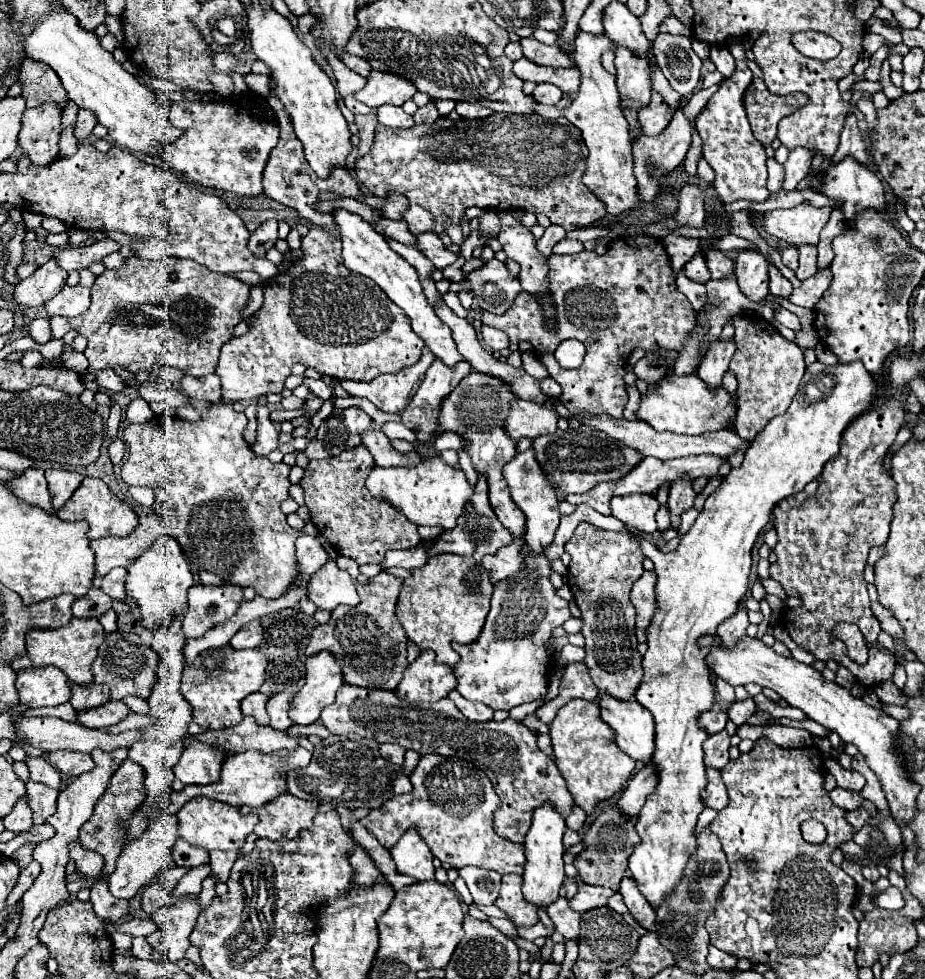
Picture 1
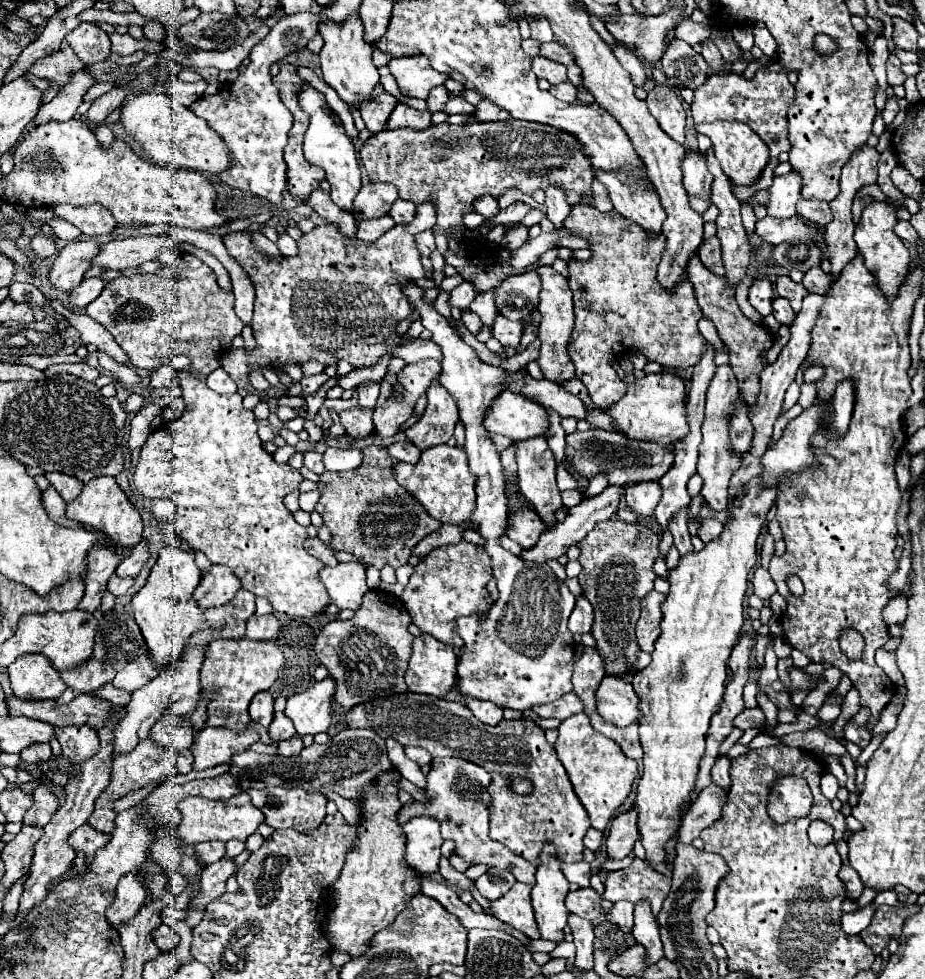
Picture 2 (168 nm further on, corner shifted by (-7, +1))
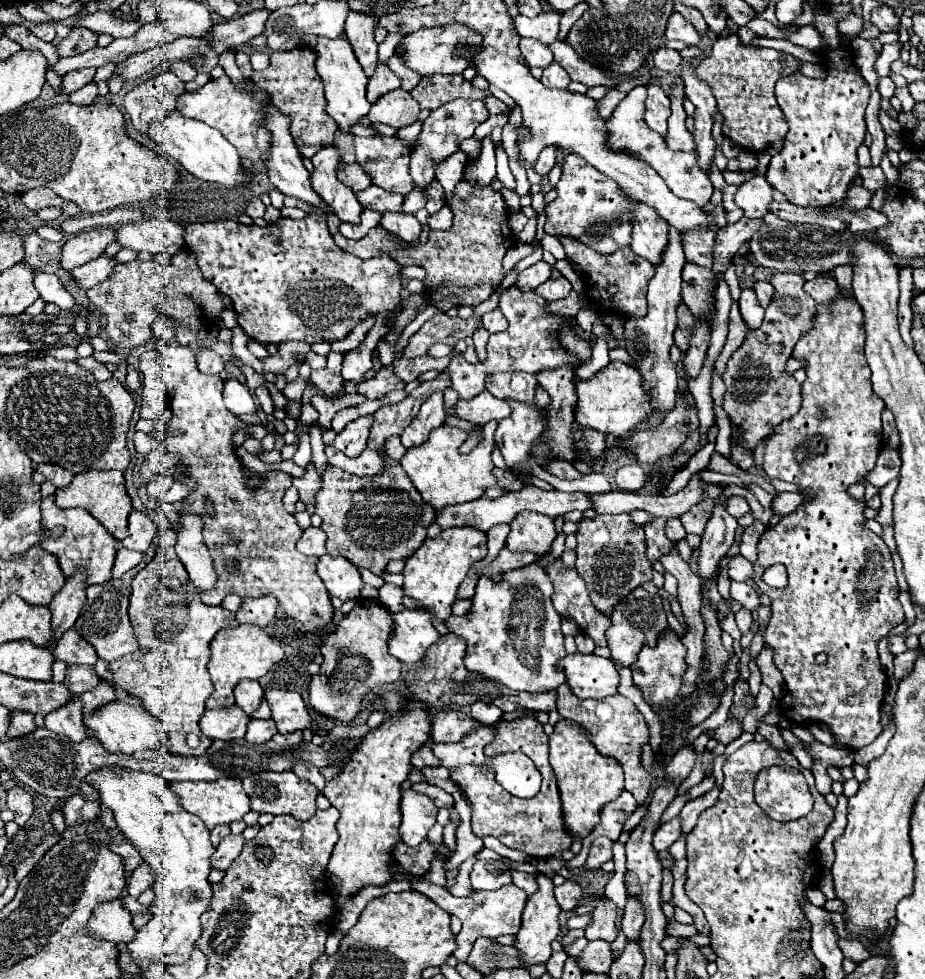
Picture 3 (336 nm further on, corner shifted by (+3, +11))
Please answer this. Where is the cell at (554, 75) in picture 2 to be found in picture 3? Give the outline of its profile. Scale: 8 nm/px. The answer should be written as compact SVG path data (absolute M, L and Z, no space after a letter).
M521 38L521 54L525 56L529 66L539 66L539 68L547 68L553 62L553 54L545 44L539 44L537 40L531 38Z

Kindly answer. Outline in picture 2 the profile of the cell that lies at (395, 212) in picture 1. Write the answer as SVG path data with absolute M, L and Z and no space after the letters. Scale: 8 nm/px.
M367 184L359 190L355 198L357 220L381 218L387 214L391 204L397 200L397 188L393 184Z

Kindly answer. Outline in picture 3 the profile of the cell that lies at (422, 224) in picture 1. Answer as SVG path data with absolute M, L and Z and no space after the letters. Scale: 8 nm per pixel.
M371 186L369 190L363 190L357 200L369 208L369 210L377 210L377 212L401 212L401 206L403 206L403 196L401 194L393 194L393 192L387 192L383 188L377 188L377 186Z

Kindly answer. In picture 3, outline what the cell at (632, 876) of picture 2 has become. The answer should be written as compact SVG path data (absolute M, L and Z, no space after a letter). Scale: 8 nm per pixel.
M627 894L627 906L625 906L623 924L621 924L623 934L629 940L637 940L643 922L645 922L645 916L643 916L643 908L639 906L639 898L631 898L631 894Z

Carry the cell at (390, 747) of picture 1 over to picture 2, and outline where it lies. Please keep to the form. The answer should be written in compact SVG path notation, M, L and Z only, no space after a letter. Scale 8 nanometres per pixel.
M407 746L405 748L405 754L407 758L411 758L413 762L417 762L419 766L429 766L431 764L431 754L425 750L425 748L413 748L413 746Z

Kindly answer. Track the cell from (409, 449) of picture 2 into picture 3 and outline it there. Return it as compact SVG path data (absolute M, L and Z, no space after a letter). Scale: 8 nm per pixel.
M391 436L391 438L387 438L387 442L385 442L385 454L387 454L389 458L399 460L405 452L407 452L407 448L401 444L399 436Z

